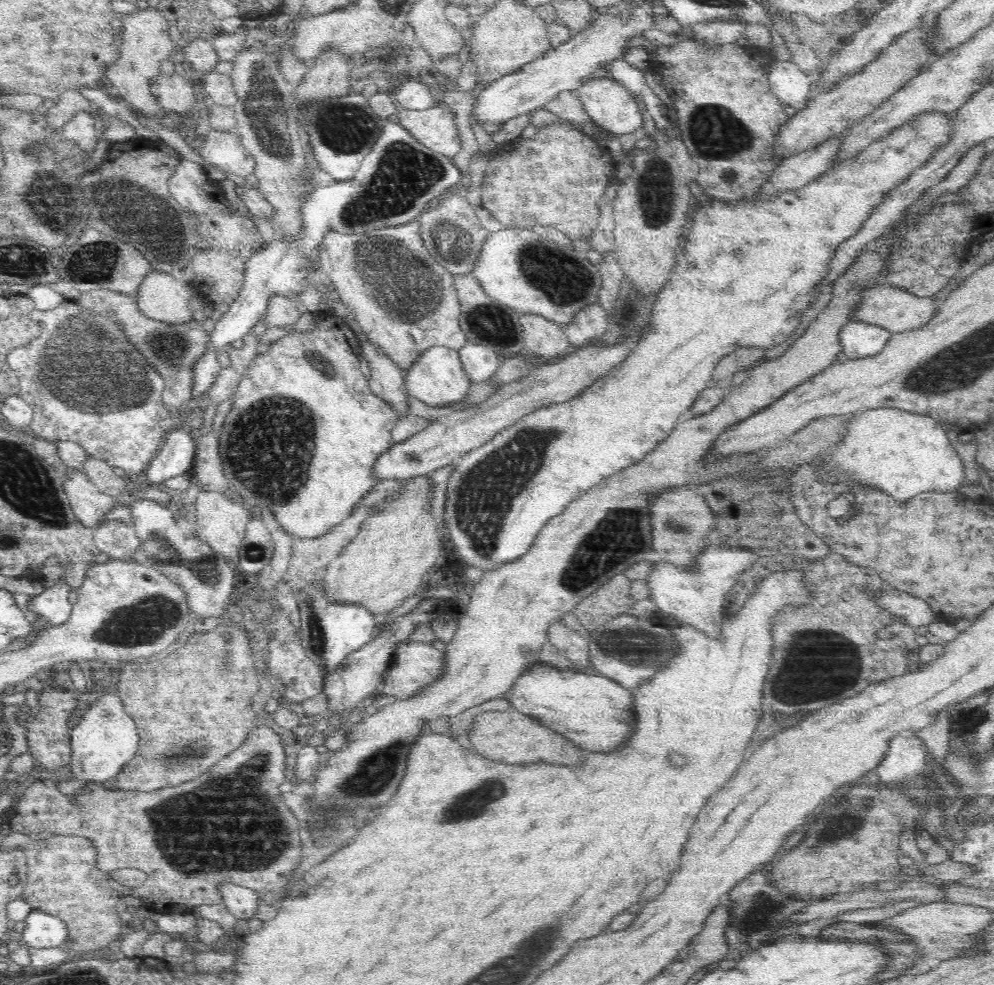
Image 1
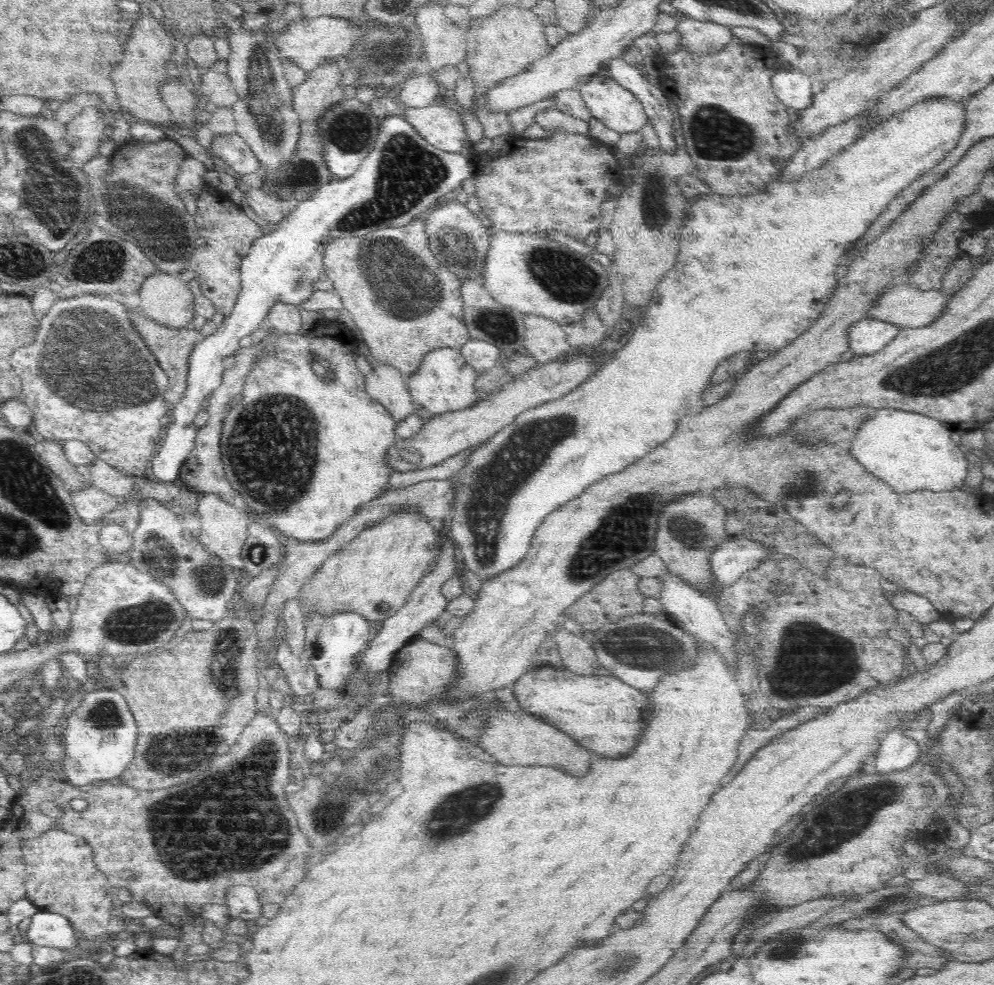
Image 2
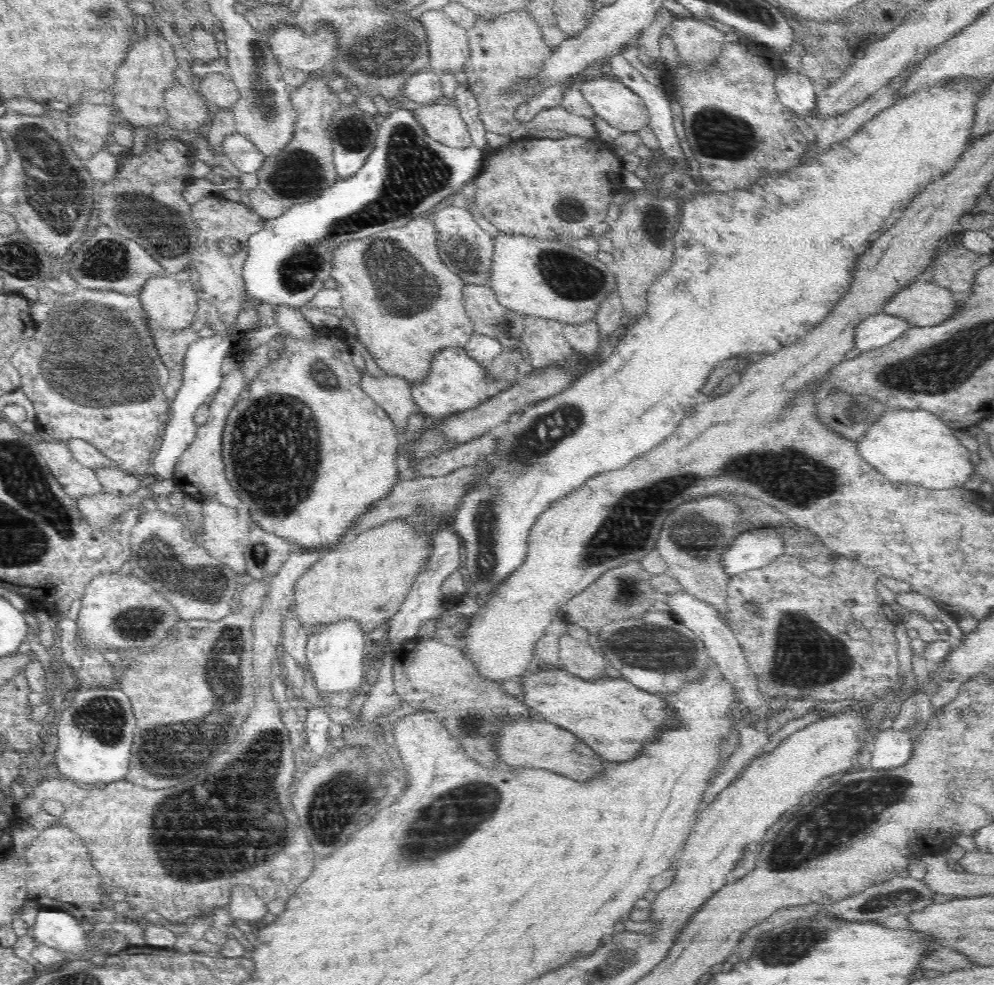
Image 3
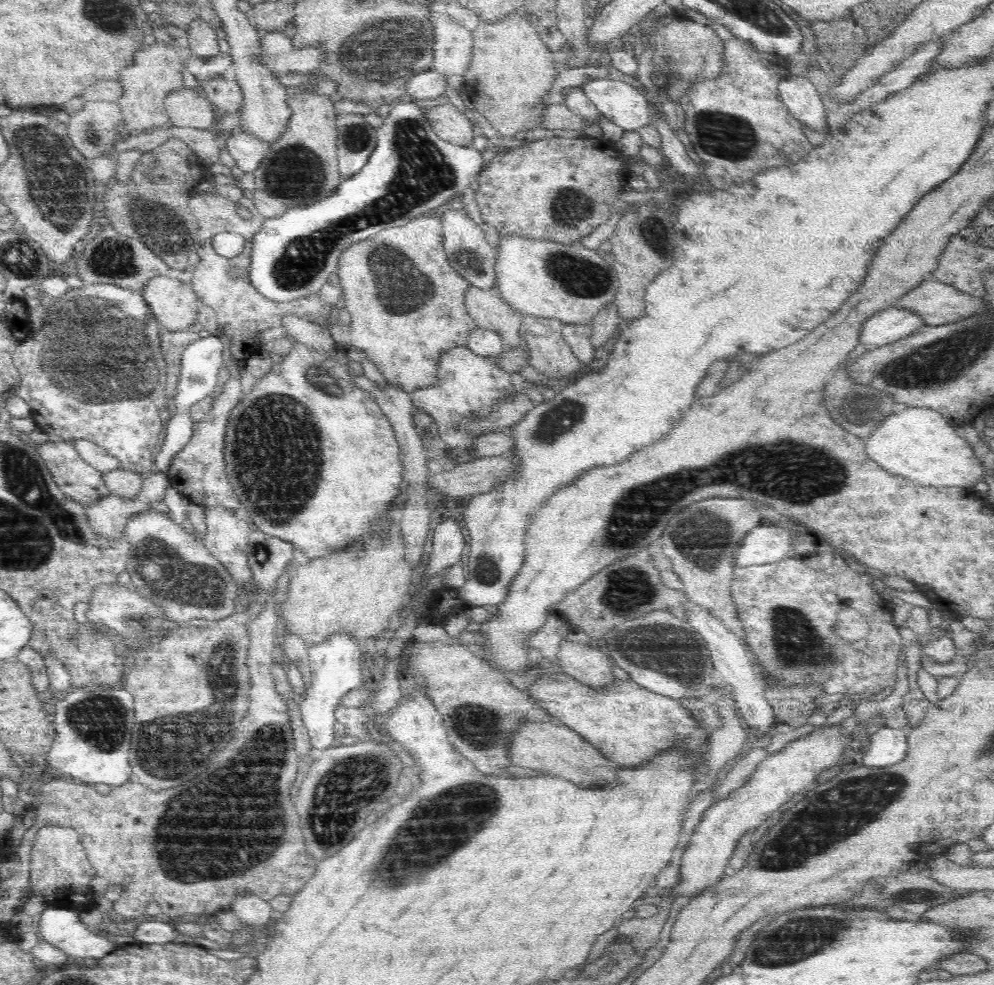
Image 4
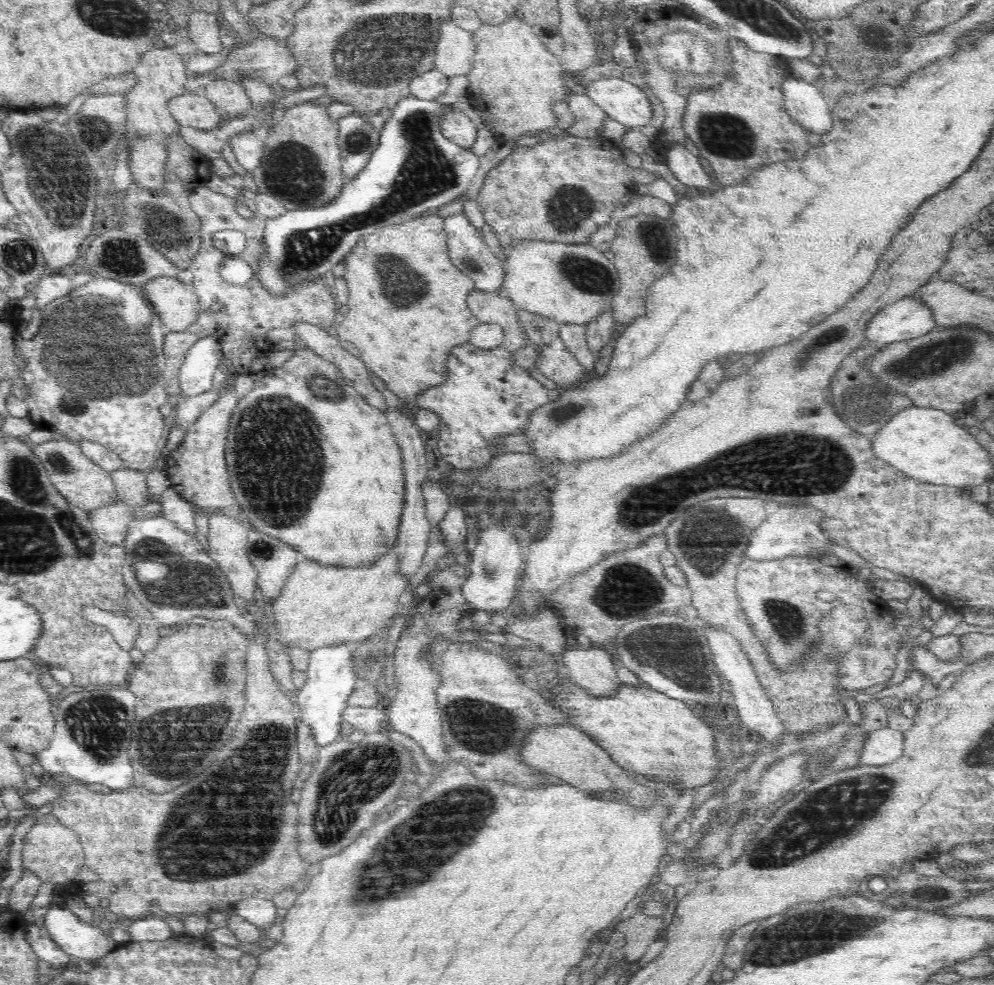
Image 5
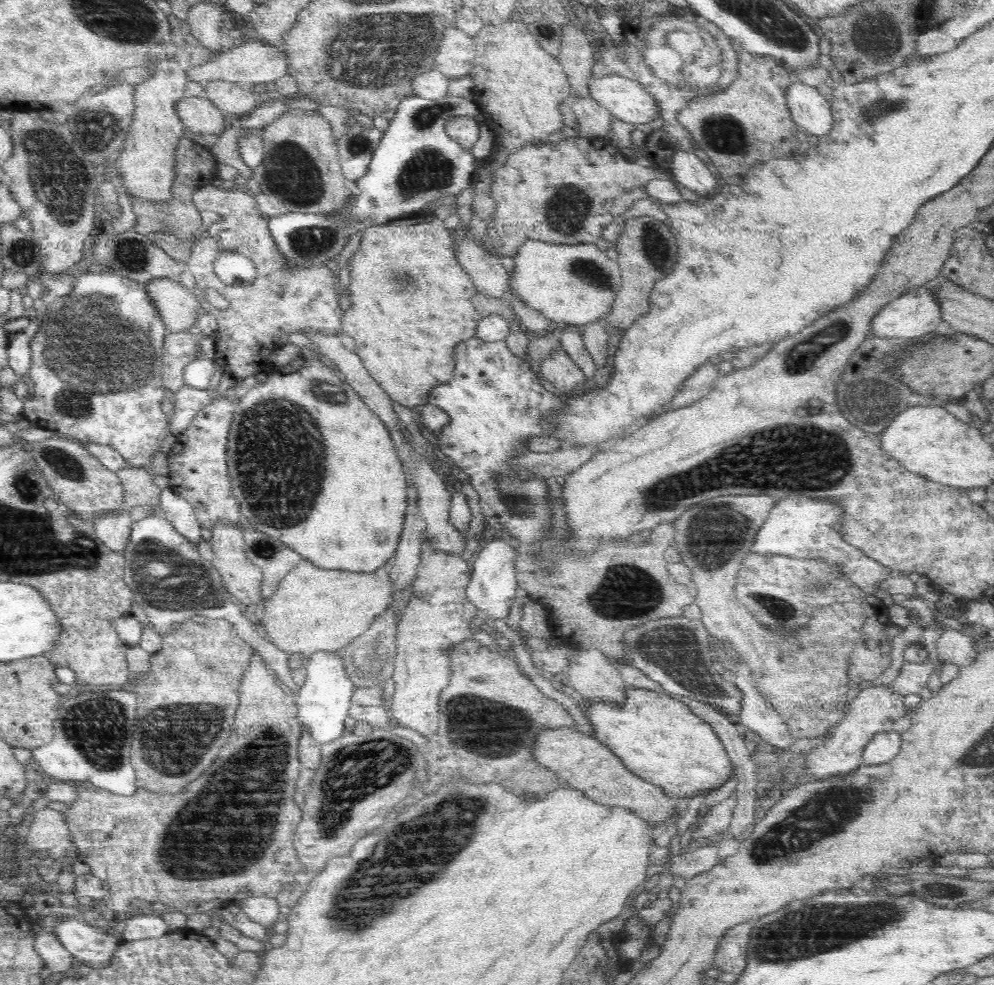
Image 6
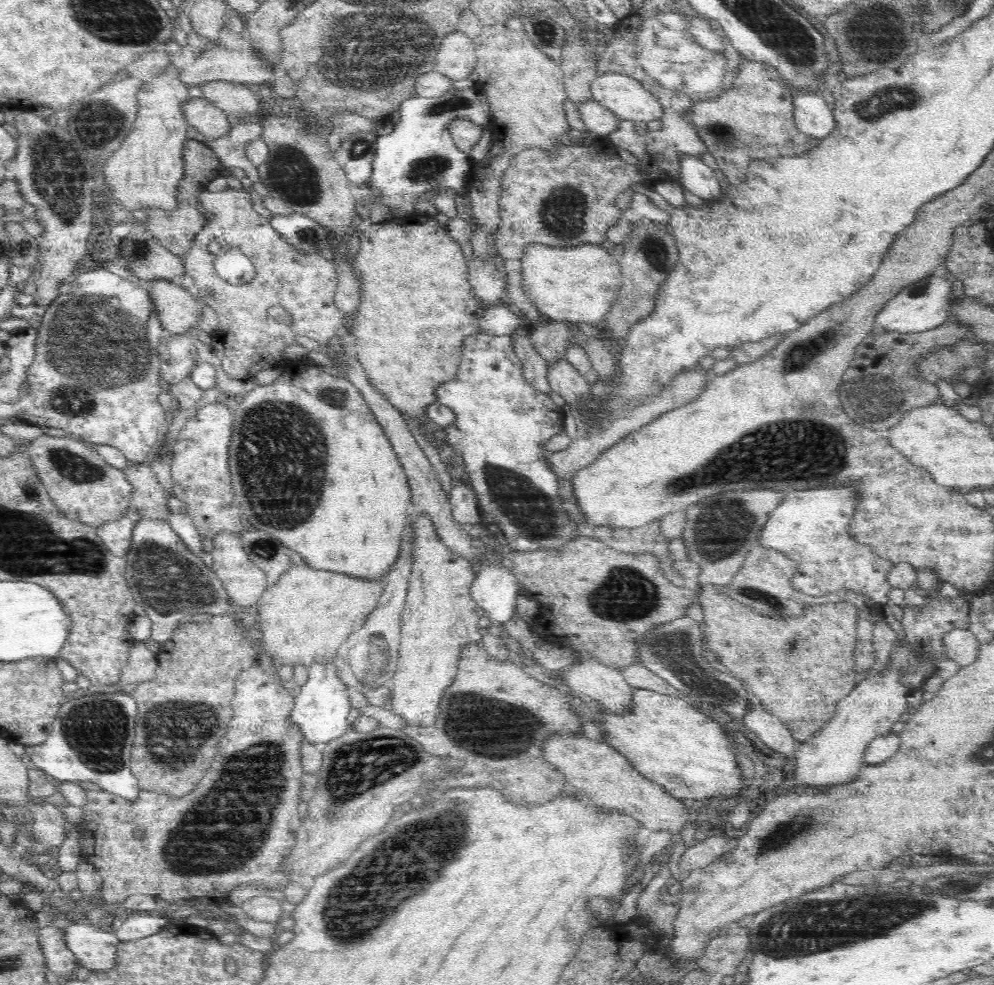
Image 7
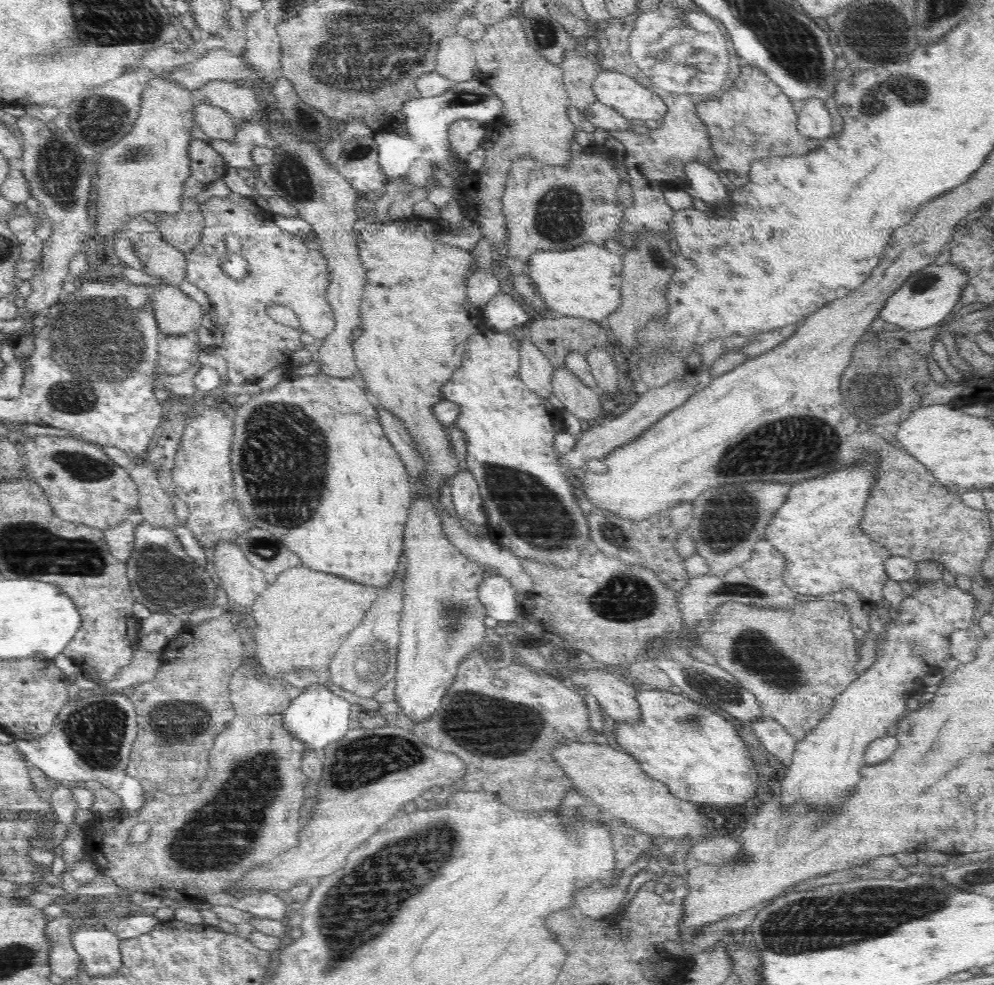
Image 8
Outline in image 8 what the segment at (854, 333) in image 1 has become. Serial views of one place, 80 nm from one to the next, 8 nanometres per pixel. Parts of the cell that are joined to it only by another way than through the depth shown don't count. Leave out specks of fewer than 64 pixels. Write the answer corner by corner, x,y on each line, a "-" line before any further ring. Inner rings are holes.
950,262
945,265
928,264
928,266
912,274
890,298
879,311
879,317
888,322
896,324
899,329
914,332
918,329
938,326
944,323
952,308
959,302
961,290
967,283
967,274
961,266

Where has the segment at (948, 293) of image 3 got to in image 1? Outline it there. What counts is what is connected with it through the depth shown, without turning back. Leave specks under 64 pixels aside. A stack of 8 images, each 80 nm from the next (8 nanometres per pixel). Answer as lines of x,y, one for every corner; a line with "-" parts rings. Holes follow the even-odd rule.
874,286
861,294
861,299
849,318
854,322
865,322
885,328
893,335
926,324
936,314
939,306
940,302
936,301
933,295
922,297
912,295
910,292
894,286

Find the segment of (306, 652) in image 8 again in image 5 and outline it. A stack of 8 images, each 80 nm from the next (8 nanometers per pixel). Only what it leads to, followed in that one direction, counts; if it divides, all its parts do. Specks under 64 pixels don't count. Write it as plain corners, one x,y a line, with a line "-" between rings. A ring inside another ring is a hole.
391,548
368,566
320,566
316,562
296,563
279,596
267,604
274,610
278,638
284,646
314,650
365,641
389,626
398,600
403,597
409,577
398,569
398,555

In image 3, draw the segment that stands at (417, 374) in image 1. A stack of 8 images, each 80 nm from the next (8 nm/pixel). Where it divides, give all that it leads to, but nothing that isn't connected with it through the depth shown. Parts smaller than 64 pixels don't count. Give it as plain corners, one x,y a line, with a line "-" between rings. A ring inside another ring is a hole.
445,348
433,354
428,376
423,381
410,385
411,395
420,412
429,421
442,420
448,415
476,408
490,397
506,390
516,379
515,376
509,376
507,380
497,380
494,374
491,378
485,378
486,375
483,363
470,358
463,348

